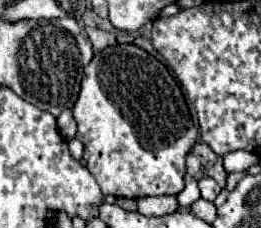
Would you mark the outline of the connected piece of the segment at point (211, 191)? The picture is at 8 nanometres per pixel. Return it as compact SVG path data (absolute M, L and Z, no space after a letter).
M202 177L202 179L198 181L198 187L200 187L200 191L202 191L202 199L206 199L206 201L214 201L216 195L222 191L222 189L218 187L218 183L216 183L214 179L210 179L210 177Z

